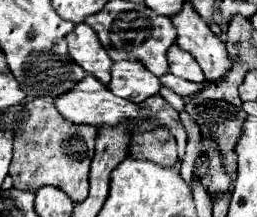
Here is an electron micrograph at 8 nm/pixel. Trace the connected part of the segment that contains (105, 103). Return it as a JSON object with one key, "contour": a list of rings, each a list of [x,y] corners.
{"contour":[[[86,74],[80,82],[76,82],[68,92],[62,92],[60,96],[56,96],[54,106],[72,124],[114,126],[114,124],[118,124],[122,120],[140,118],[140,106],[138,104],[134,104],[134,102],[130,102],[126,98],[114,96],[100,80],[94,80],[94,76],[90,76],[90,74]]]}

